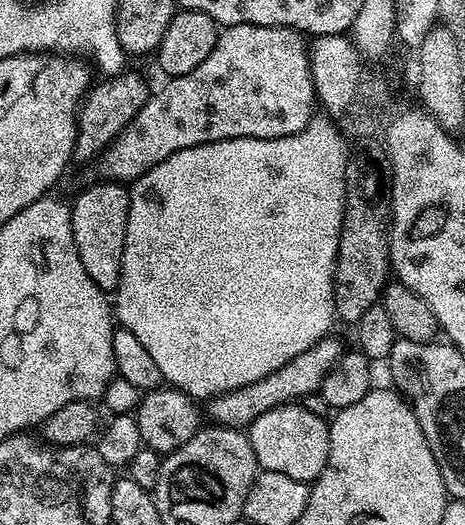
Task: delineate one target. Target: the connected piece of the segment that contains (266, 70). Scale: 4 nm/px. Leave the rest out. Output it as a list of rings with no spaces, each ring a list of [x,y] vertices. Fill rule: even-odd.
[[[231,24],[223,27],[212,54],[208,54],[208,58],[204,58],[204,62],[200,62],[192,74],[167,79],[166,85],[151,95],[136,118],[132,118],[132,122],[128,122],[128,126],[124,126],[124,130],[120,130],[113,142],[102,151],[96,161],[98,172],[102,175],[99,177],[110,182],[138,182],[149,168],[192,146],[241,136],[271,140],[304,130],[316,116],[316,93],[310,73],[308,44],[302,40],[305,40],[303,33],[292,28],[273,28],[259,24]]]

